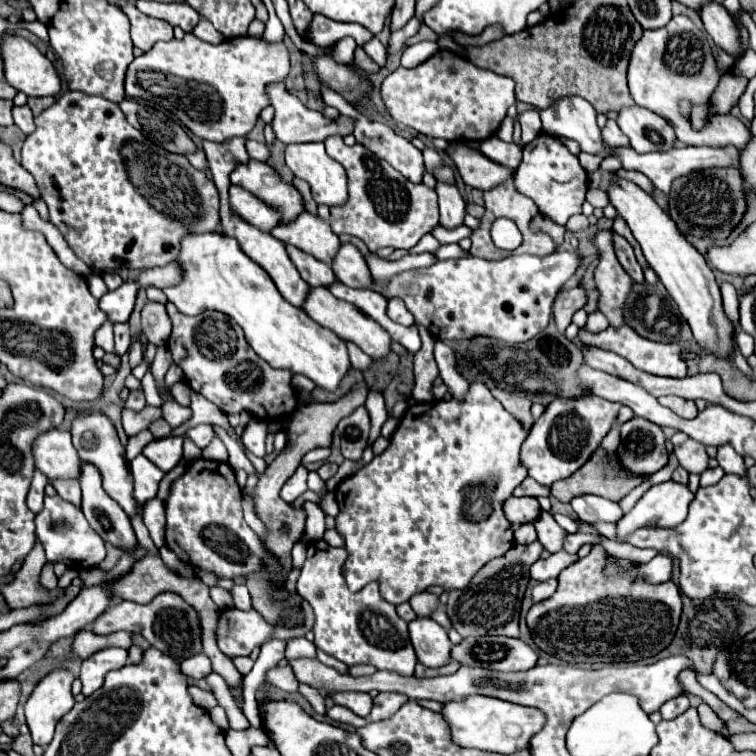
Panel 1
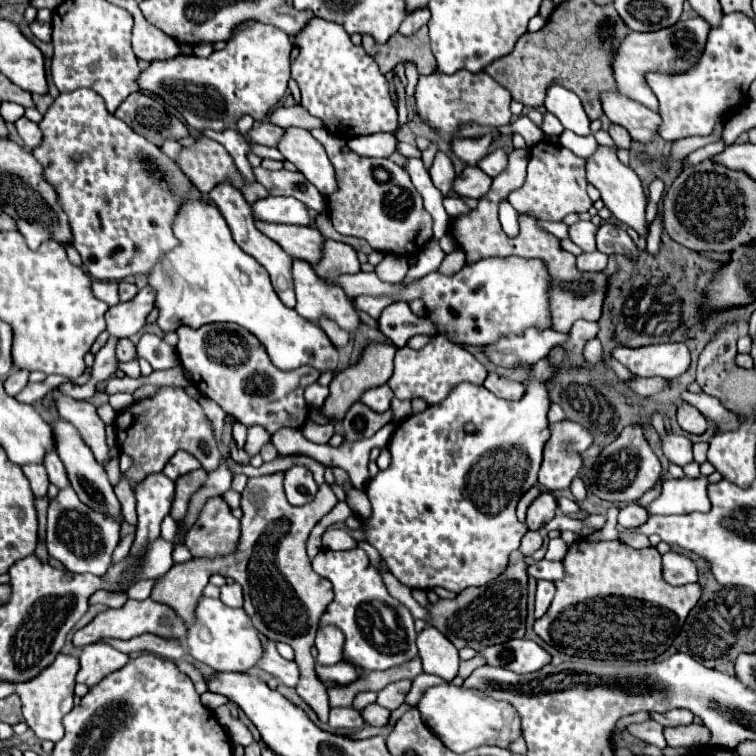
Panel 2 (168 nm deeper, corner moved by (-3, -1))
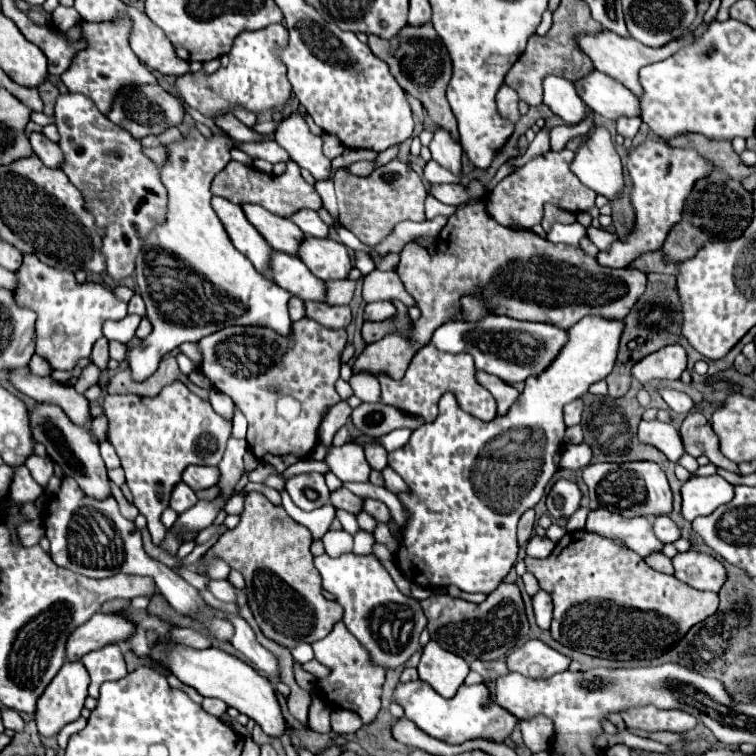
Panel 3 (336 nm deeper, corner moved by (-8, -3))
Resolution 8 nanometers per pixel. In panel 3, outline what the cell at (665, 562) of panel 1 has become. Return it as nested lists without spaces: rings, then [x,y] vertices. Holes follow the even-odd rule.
[[[698,551],[678,553],[672,559],[672,563],[674,563],[676,579],[692,585],[694,589],[706,589],[718,593],[728,577],[726,567],[716,557],[706,553],[698,553]]]

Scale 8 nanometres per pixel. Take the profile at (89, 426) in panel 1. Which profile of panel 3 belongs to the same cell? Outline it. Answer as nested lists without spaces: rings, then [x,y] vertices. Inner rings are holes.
[[[30,367],[12,369],[10,371],[10,383],[24,395],[36,399],[60,405],[62,411],[68,413],[70,421],[82,427],[90,427],[92,417],[88,411],[88,401],[84,395],[80,395],[70,383],[58,383],[50,375],[38,377],[30,371]]]

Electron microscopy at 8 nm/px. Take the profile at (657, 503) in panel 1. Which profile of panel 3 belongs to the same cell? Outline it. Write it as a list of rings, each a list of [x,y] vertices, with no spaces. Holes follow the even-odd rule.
[[[720,475],[690,477],[682,485],[682,515],[694,521],[700,515],[710,515],[722,503],[732,501],[734,487]]]

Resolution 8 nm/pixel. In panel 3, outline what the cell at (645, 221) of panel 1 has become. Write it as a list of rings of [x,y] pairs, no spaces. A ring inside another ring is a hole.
[[[596,125],[576,149],[570,171],[596,193],[614,199],[624,187],[622,163],[606,127]]]

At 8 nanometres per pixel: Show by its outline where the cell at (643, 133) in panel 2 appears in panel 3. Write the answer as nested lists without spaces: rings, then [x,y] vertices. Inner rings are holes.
[[[594,69],[592,73],[576,81],[574,87],[586,107],[606,119],[638,115],[636,95],[632,95],[622,83],[618,83],[606,73]]]

